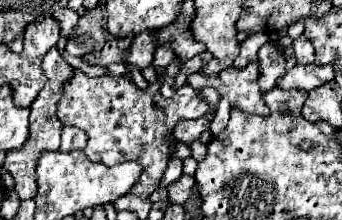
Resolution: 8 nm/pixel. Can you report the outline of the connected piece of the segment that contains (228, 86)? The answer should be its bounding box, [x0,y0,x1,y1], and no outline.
[188,62,270,116]

